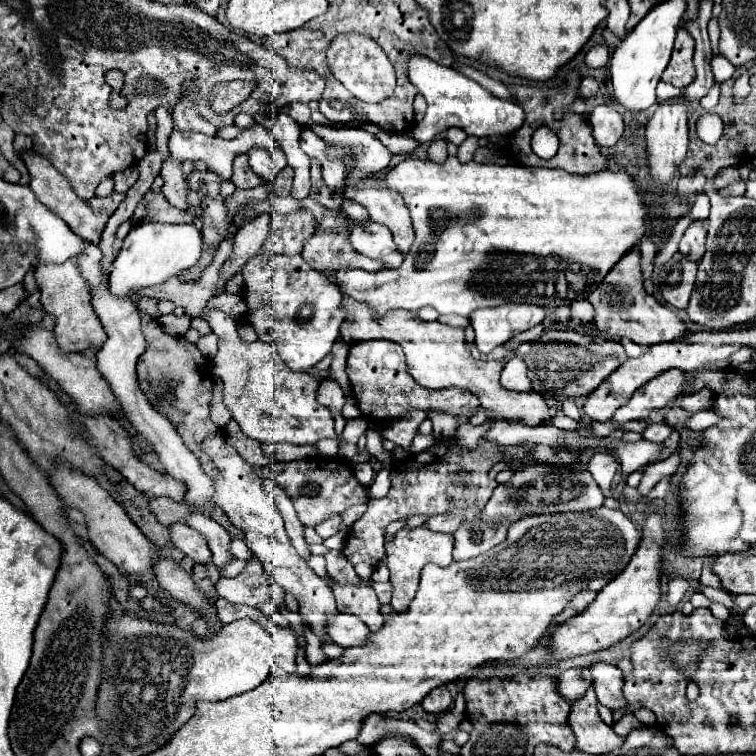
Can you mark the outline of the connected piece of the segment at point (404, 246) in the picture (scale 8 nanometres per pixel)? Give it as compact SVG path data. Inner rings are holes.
M344 187L342 193L348 199L362 203L376 223L386 225L394 235L394 243L404 255L410 251L410 245L414 241L414 229L410 221L410 211L398 191L390 191L386 187L384 189Z

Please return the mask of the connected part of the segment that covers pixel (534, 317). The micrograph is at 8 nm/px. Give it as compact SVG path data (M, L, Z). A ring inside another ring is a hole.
M510 303L494 309L478 309L468 315L474 327L474 343L480 353L490 353L494 347L510 341L514 335L544 321L544 309L528 303Z

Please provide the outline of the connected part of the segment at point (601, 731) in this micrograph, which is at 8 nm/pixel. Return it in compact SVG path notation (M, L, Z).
M590 689L586 697L576 701L572 705L572 713L568 717L568 723L576 735L576 747L584 753L610 753L618 747L622 747L624 739L612 731L610 725L606 725L596 709L596 695Z

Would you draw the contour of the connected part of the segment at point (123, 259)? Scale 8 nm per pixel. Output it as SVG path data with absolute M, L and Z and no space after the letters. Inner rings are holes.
M142 223L130 229L118 257L112 263L110 291L114 295L140 297L136 289L164 283L168 277L192 267L200 259L202 237L194 225L168 225L168 223Z

